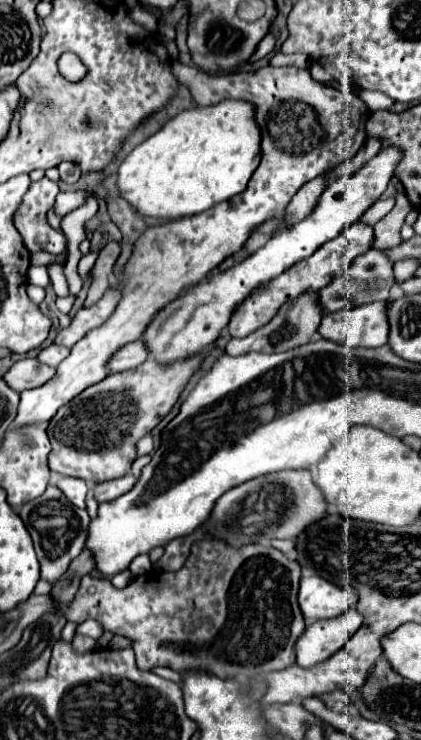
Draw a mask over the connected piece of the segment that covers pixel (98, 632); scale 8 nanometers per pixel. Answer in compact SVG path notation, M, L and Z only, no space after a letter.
M87 619L87 621L83 621L81 625L79 625L79 629L77 629L79 633L83 633L83 635L89 635L89 637L93 637L93 639L99 639L105 631L101 629L101 625L97 623L97 621L93 621L93 619Z

